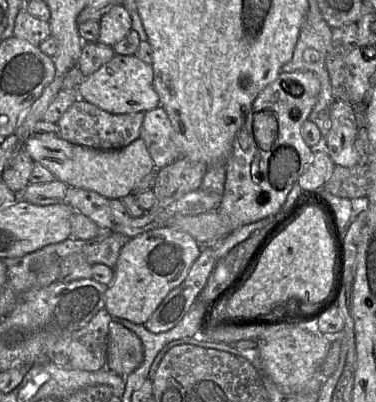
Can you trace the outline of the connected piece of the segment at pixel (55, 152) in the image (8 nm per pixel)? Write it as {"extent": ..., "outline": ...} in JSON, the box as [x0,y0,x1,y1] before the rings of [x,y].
{"extent":[24,137,156,200],"outline":[[[31,137],[26,141],[24,150],[35,163],[48,168],[58,181],[68,186],[94,191],[109,200],[119,200],[129,195],[147,174],[156,170],[141,137],[120,150],[96,150],[69,143],[62,138],[41,140]]]}

